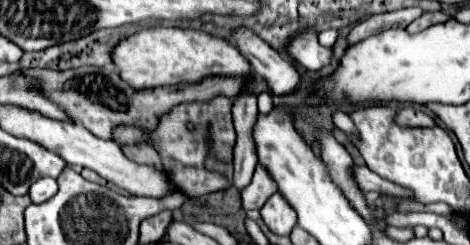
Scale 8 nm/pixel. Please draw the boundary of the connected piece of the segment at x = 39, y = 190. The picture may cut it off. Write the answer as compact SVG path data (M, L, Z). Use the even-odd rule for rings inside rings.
M55 178L37 180L37 182L31 184L31 188L29 188L29 196L31 196L31 200L33 200L35 204L49 200L51 196L55 196L55 192L57 192L57 180L55 180Z

